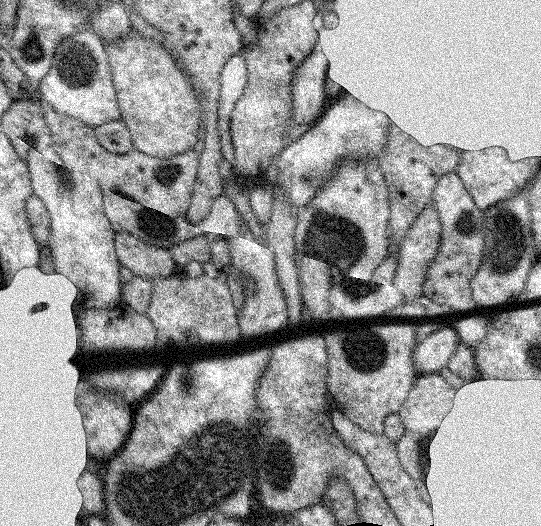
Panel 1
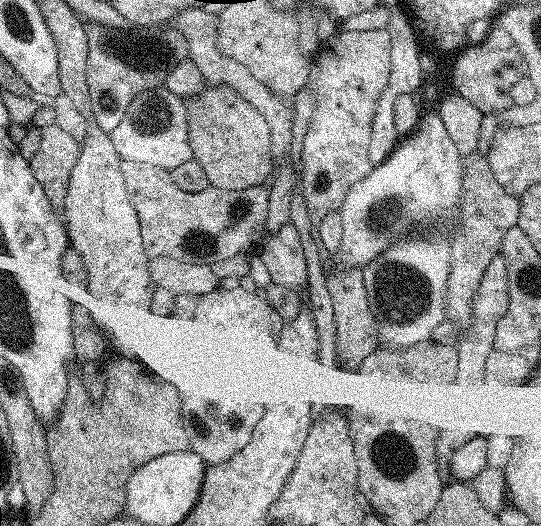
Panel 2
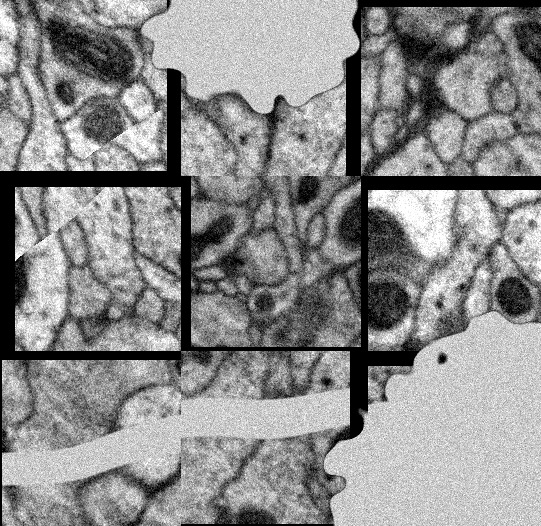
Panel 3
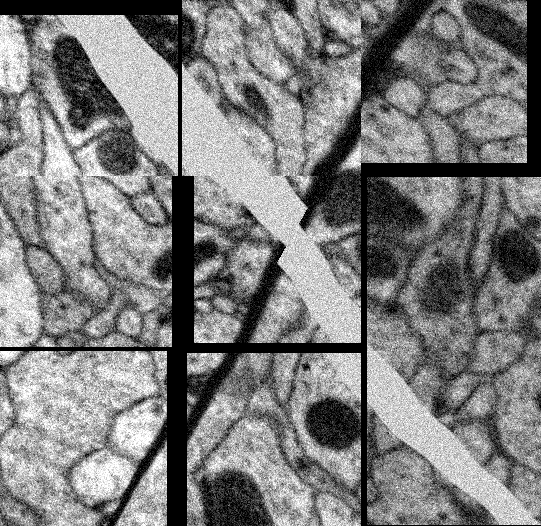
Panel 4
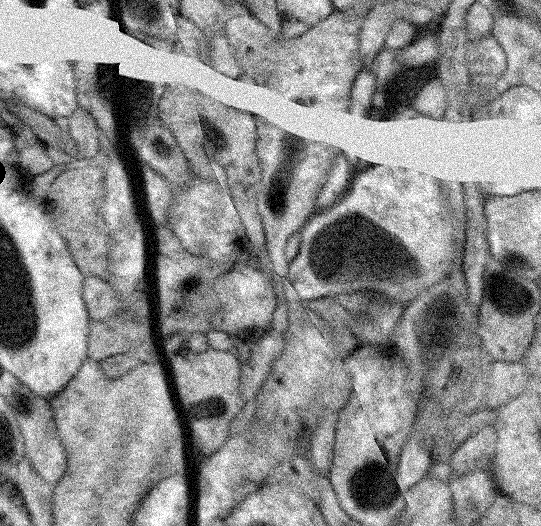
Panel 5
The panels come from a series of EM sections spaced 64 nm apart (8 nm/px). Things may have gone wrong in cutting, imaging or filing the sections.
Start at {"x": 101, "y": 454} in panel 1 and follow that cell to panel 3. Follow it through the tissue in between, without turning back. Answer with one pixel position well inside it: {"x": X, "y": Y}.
{"x": 113, "y": 504}

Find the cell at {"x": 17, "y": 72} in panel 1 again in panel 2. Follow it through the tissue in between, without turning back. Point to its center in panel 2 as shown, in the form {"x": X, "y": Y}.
{"x": 67, "y": 118}

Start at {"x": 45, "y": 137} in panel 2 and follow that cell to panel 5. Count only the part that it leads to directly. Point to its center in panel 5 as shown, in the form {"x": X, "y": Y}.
{"x": 76, "y": 205}

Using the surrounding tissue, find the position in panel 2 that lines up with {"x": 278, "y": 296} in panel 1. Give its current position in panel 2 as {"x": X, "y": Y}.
{"x": 313, "y": 319}

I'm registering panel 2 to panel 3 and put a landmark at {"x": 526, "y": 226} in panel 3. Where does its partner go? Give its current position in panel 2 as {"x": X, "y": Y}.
{"x": 538, "y": 206}

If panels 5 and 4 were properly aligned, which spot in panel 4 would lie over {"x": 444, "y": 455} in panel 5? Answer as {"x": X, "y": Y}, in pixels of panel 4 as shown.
{"x": 449, "y": 408}

